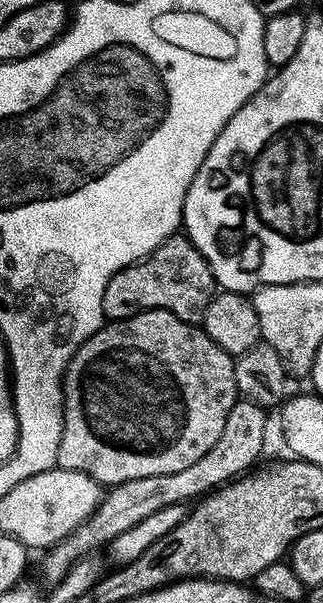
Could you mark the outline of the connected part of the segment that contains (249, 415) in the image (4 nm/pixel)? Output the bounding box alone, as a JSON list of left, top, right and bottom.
[41,399,266,583]

